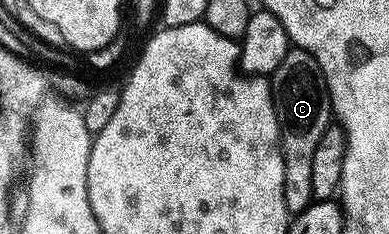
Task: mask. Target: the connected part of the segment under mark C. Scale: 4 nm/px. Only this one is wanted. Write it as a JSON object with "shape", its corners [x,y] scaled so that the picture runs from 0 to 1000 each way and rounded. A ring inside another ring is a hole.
{"shape":[[[761,201],[717,269],[697,321],[702,453],[712,479],[712,538],[722,547],[722,658],[733,718],[733,876],[746,915],[776,910],[805,859],[799,816],[799,679],[820,594],[851,547],[856,449],[846,436],[846,376],[820,269],[792,226]]]}

